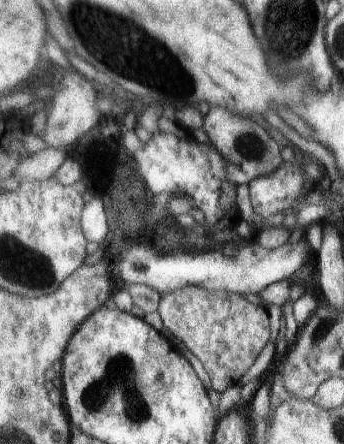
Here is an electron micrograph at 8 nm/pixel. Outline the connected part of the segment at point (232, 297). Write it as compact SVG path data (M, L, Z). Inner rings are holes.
M191 284L177 292L169 292L168 295L163 296L159 308L171 335L178 337L203 362L211 376L213 387L221 392L229 390L231 386L243 380L243 376L253 368L253 364L259 360L261 352L273 338L269 309L260 304L254 304L242 295L242 293L231 290L209 290L205 286Z

